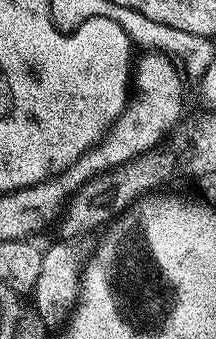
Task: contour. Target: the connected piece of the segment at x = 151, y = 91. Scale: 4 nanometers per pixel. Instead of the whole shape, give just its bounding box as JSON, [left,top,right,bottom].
[109,50,184,166]

